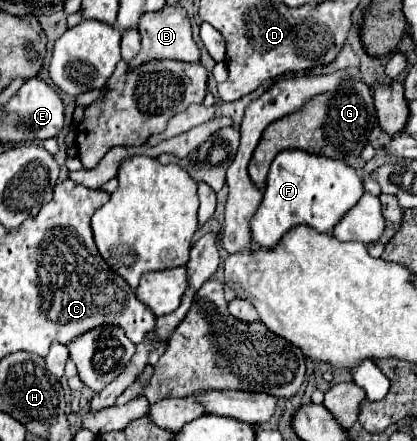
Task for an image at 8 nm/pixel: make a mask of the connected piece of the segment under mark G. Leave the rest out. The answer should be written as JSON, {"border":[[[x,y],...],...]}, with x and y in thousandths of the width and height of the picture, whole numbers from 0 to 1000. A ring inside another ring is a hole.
{"border":[[[827,181],[827,190],[808,200],[808,213],[803,209],[760,213],[751,218],[751,227],[727,236],[722,249],[698,254],[693,263],[679,263],[674,272],[659,272],[655,281],[645,281],[645,290],[635,295],[635,308],[626,308],[602,354],[597,399],[621,426],[631,426],[655,358],[664,354],[664,345],[693,340],[693,336],[712,336],[712,340],[731,340],[731,345],[751,345],[789,358],[861,354],[880,327],[880,313],[894,295],[899,272],[904,263],[899,263],[899,240],[894,240],[894,218],[885,195],[871,181]]]}

